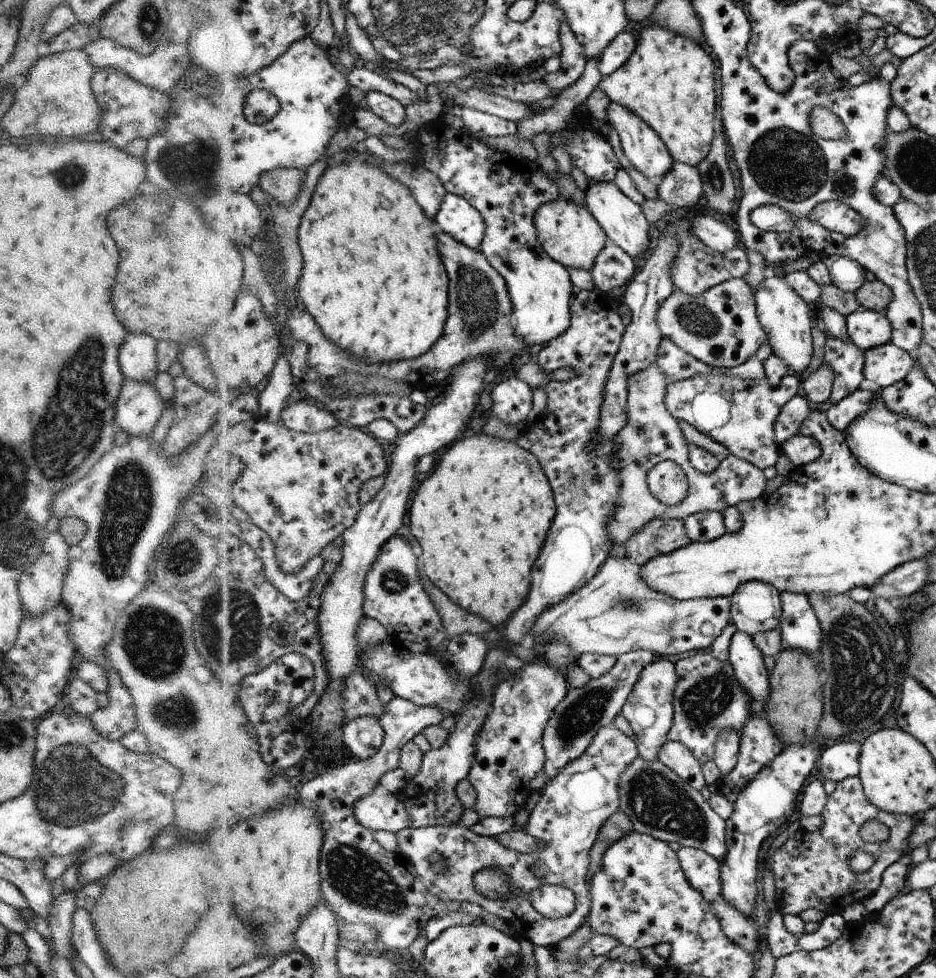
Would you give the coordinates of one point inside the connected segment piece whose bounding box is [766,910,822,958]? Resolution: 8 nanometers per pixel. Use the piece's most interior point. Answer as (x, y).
(780, 942)

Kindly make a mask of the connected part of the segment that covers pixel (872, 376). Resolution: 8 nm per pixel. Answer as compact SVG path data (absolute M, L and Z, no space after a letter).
M892 341L864 352L863 375L878 385L879 390L903 381L915 365L914 355Z

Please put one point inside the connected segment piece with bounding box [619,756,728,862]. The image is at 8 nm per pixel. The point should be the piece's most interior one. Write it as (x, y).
(658, 802)

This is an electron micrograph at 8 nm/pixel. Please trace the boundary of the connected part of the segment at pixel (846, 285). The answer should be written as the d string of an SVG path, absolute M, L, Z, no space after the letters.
M832 255L823 261L829 267L831 282L843 291L854 293L869 279L866 271L848 257Z

